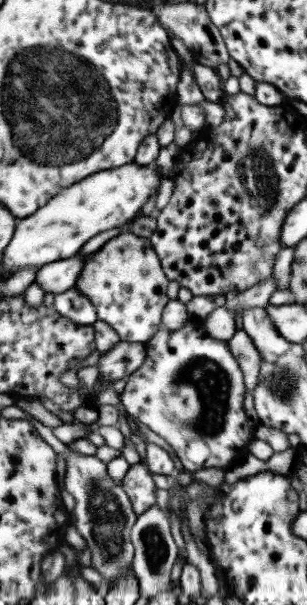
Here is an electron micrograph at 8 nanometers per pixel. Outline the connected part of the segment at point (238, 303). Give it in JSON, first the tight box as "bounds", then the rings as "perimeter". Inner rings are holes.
{"bounds":[226,275,278,320],"perimeter":[[[273,275],[272,278],[265,278],[262,283],[240,292],[237,296],[228,297],[226,306],[240,320],[245,309],[250,309],[251,307],[254,309],[266,308],[276,290],[278,290],[277,279]]]}

